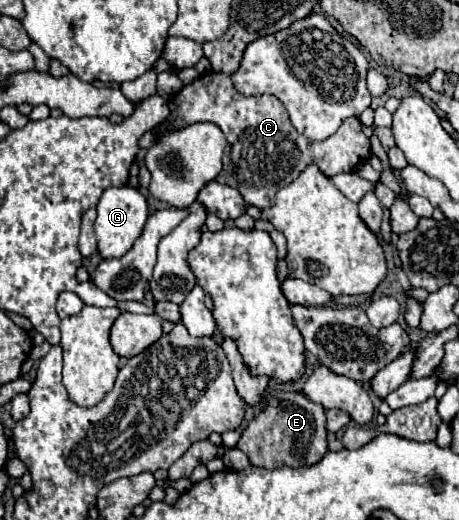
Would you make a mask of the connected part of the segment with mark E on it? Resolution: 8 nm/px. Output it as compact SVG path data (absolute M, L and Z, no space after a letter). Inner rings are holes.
M271 391L267 397L265 409L249 421L241 439L237 441L237 449L241 449L251 465L263 469L279 469L279 467L309 467L319 463L327 449L327 417L325 407L313 403L307 395L297 391Z

